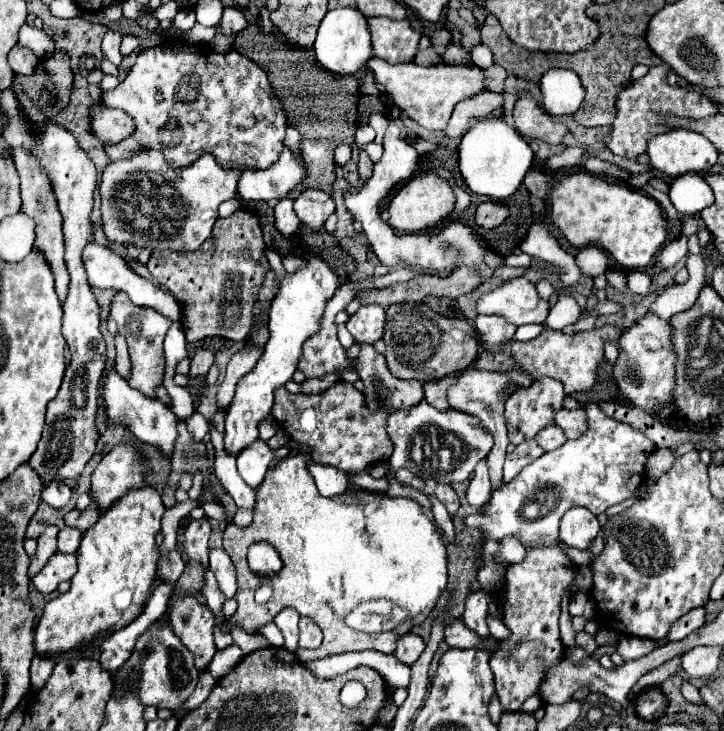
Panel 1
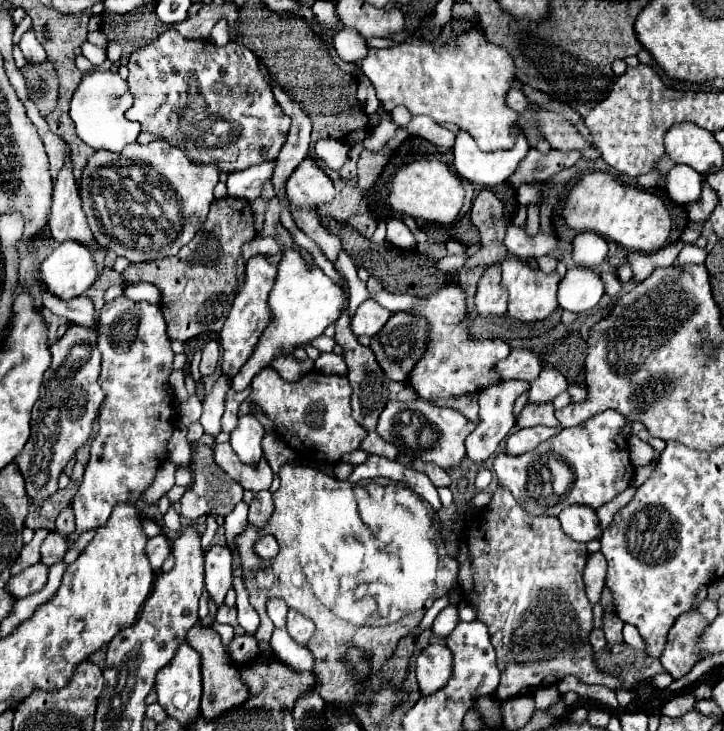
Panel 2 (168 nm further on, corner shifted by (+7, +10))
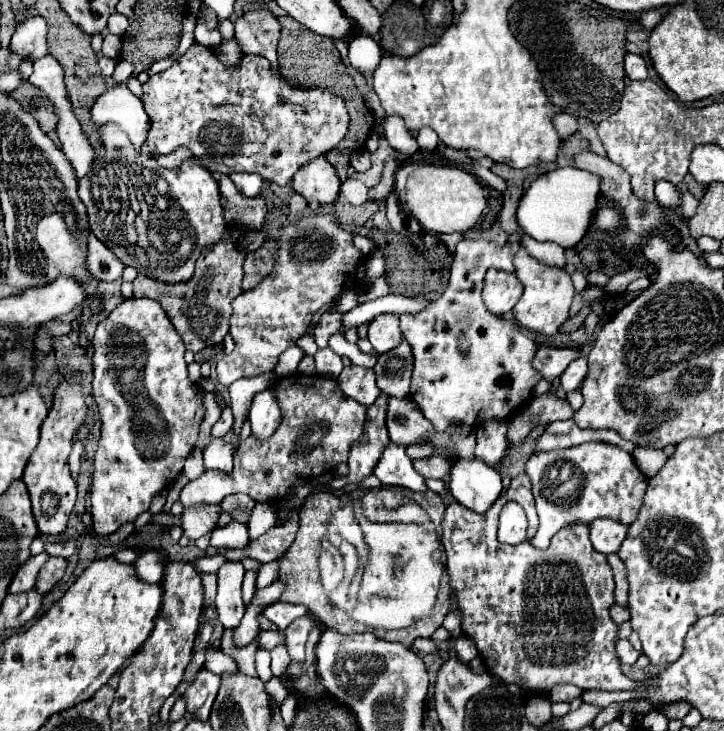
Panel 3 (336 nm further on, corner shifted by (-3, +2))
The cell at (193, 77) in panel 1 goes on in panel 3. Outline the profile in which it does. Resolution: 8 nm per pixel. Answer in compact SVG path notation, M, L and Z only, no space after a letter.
M192 44L168 70L150 76L144 84L144 108L150 116L146 142L156 156L170 154L178 146L186 146L194 152L198 164L214 174L254 172L276 186L286 186L304 162L334 150L346 136L350 122L344 98L336 92L326 88L296 88L280 74L272 74L270 62L264 56L248 54L242 66L226 68L220 64L214 50L200 44Z

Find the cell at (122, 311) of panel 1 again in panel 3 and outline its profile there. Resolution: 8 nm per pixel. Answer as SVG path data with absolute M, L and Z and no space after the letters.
M124 300L94 334L94 398L102 418L102 438L98 442L92 480L92 520L94 534L108 536L122 524L134 522L150 508L150 500L170 486L184 468L184 460L194 450L200 422L206 416L204 390L190 382L184 362L184 342L164 308L156 300Z

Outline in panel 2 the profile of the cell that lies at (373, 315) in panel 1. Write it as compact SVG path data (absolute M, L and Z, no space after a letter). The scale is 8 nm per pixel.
M364 300L352 318L352 332L356 336L374 336L386 324L390 314L392 312L376 300Z

